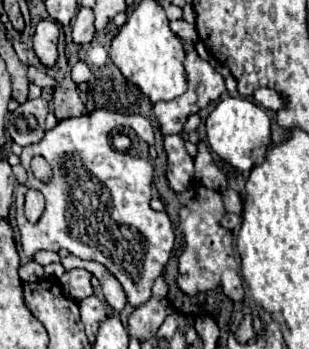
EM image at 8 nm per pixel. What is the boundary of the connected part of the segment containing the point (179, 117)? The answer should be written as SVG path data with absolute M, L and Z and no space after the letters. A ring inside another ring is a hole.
M189 51L189 53L187 53L187 57L185 57L185 71L187 71L187 79L189 79L189 89L187 89L181 97L177 97L177 99L161 101L161 103L155 103L155 105L153 105L155 117L157 117L157 121L161 123L163 133L169 133L169 135L171 135L171 133L181 133L181 129L183 129L183 125L185 125L185 121L187 121L189 115L199 113L199 111L205 109L207 105L219 101L221 93L225 91L225 81L223 81L223 77L221 77L207 61L203 61L203 59L197 55L197 51Z

